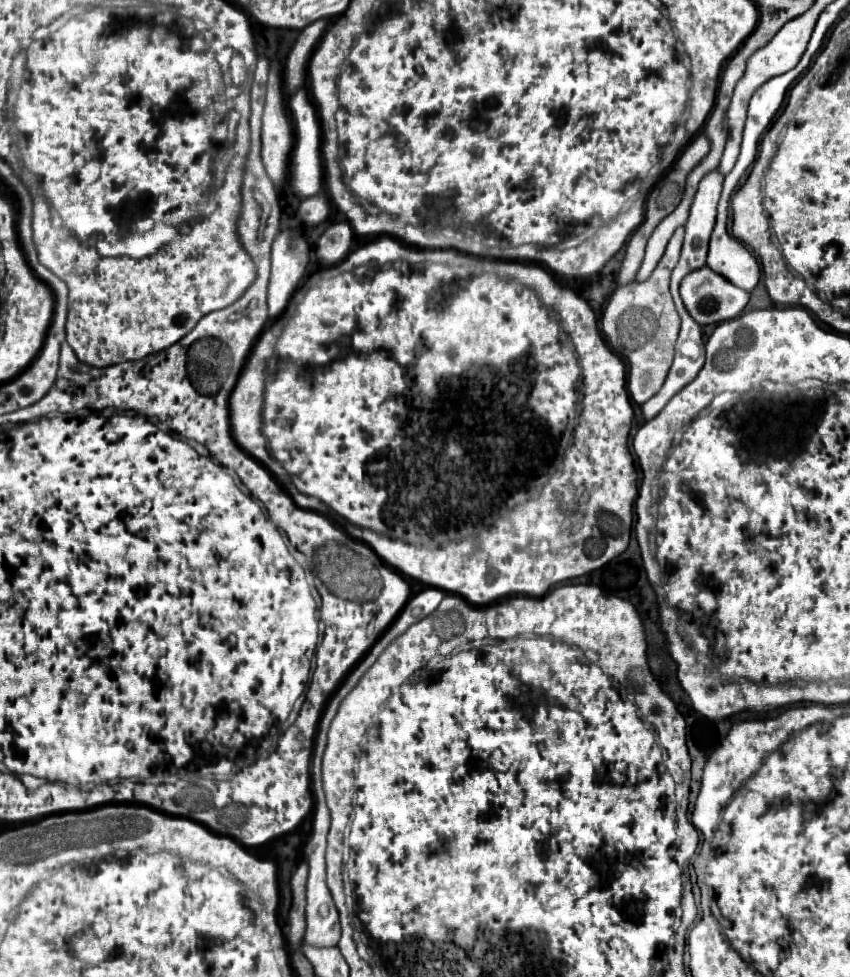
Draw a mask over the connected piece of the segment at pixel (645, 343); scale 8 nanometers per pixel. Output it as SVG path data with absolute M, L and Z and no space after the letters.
M676 228L674 236L670 238L664 256L660 258L658 266L646 278L644 282L628 282L620 286L602 318L602 334L610 348L628 360L628 390L634 398L634 402L644 404L648 398L652 398L664 384L664 378L672 366L674 356L674 344L680 330L680 318L674 308L672 296L668 292L668 280L678 264L680 248L682 248L684 228Z

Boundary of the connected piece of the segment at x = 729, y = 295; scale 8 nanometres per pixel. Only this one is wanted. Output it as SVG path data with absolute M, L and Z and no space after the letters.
M702 266L694 272L690 272L682 284L680 284L680 296L684 300L686 310L690 312L690 316L700 324L716 324L716 322L724 322L724 320L732 320L736 316L740 316L740 312L746 308L750 294L730 282L726 282L726 278L722 278L718 272L710 270L708 266Z

